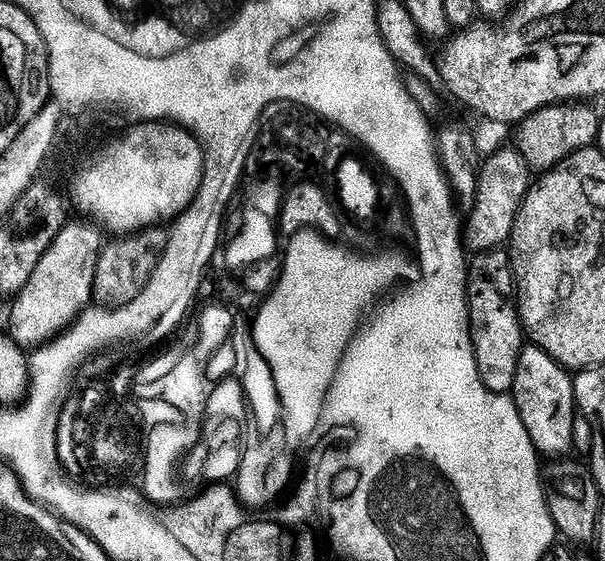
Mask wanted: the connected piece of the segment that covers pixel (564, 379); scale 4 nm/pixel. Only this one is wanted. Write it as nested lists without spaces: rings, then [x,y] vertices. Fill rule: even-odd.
[[[524,348],[511,396],[519,411],[519,419],[523,419],[523,427],[527,427],[538,454],[545,456],[546,453],[549,457],[557,457],[553,459],[561,459],[564,453],[574,452],[573,419],[577,409],[575,381],[558,361],[553,361],[551,355],[542,349]]]

